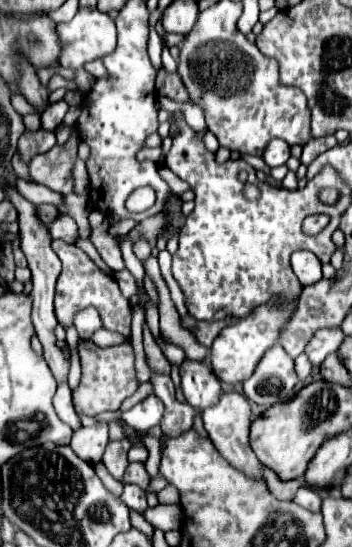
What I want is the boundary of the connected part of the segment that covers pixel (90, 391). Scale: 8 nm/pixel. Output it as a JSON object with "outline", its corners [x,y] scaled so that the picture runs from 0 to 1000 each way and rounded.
{"outline":[[[233,622],[222,629],[222,651],[227,651],[227,669],[233,669],[233,691],[227,691],[222,709],[205,717],[210,746],[222,757],[278,761],[290,753],[324,753],[341,746],[347,731],[381,720],[381,713],[392,709],[386,684],[381,684],[375,629],[284,636],[256,622]]]}

